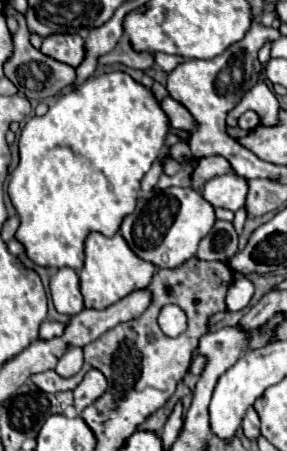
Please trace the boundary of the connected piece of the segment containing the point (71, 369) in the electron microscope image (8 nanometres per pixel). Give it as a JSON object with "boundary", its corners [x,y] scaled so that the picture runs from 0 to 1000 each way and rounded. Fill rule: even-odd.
{"boundary":[[[233,772],[233,780],[213,789],[192,825],[220,838],[240,838],[268,829],[289,812],[289,772]]]}

